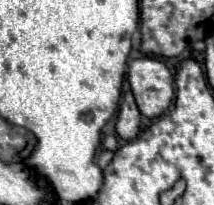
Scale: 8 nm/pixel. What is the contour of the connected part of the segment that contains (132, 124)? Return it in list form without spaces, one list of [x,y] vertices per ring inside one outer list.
[[[130,91],[124,93],[122,97],[122,103],[120,103],[120,111],[118,111],[118,121],[116,121],[116,133],[120,139],[124,141],[130,141],[138,135],[140,131],[140,111],[134,103],[134,97]]]

